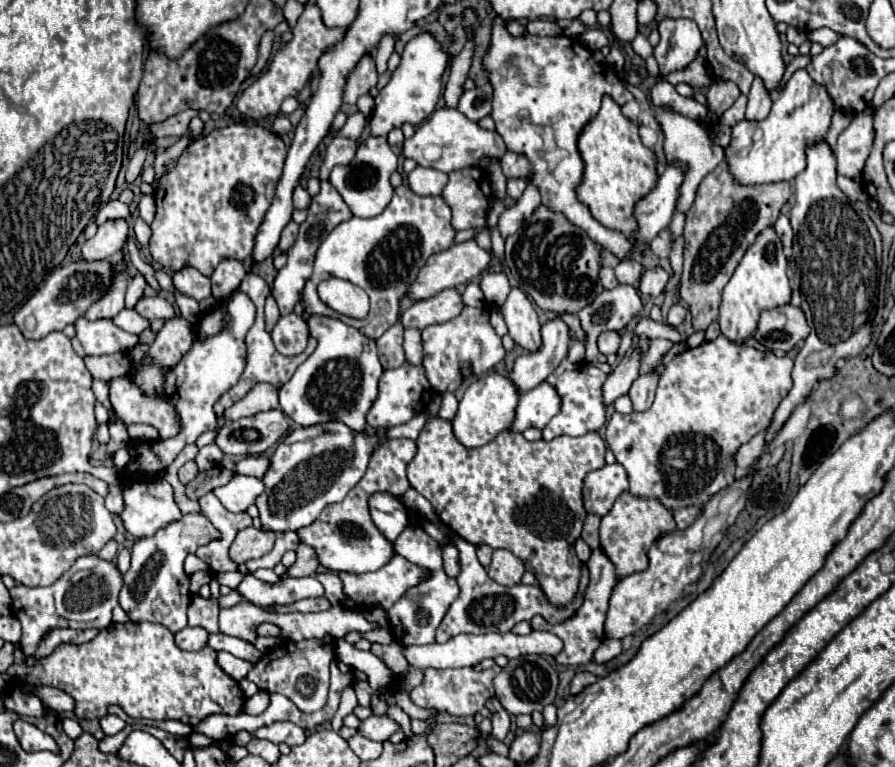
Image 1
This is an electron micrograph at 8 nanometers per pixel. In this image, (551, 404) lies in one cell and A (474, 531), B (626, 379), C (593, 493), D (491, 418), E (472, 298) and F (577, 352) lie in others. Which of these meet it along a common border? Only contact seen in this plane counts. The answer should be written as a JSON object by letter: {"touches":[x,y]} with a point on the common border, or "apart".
{"A":{"touches":[514,431]},"B":"apart","C":"apart","D":{"touches":[515,410]},"E":"apart","F":"apart"}

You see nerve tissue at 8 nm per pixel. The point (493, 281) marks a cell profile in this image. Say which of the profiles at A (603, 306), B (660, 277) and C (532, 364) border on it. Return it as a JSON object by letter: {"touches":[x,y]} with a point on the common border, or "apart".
{"A":"apart","B":"apart","C":"apart"}

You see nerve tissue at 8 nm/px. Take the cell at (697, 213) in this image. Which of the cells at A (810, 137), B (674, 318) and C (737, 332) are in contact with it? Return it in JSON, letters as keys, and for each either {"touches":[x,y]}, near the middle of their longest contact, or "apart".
{"A":{"touches":[754,183]},"B":{"touches":[686,306]},"C":{"touches":[736,267]}}

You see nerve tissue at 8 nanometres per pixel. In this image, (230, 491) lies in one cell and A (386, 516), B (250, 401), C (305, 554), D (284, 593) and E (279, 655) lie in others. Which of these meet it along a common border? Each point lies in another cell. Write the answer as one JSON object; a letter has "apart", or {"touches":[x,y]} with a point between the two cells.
{"A":"apart","B":"apart","C":"apart","D":"apart","E":"apart"}

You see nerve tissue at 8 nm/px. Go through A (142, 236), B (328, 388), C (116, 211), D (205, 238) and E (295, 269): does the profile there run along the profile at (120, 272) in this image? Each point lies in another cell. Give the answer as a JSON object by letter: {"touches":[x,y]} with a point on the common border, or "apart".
{"A":"apart","B":"apart","C":"apart","D":"apart","E":"apart"}

